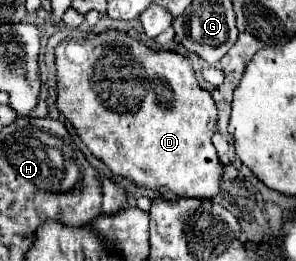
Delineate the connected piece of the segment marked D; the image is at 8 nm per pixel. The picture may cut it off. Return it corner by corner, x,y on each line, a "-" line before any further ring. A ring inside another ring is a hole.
120,30
100,32
100,36
96,36
96,44
94,44
94,40
92,42
88,42
88,40
76,42
72,48
68,48
68,44
70,44
70,40
60,42
56,46
56,52
54,52
56,82
58,82
58,86
56,86
56,90
58,90
56,106
62,112
62,116
72,122
72,126
76,128
76,134
88,146
88,150
96,158
100,158
112,170
112,174
130,178
138,186
156,190
160,194
176,194
176,196
190,196
190,198
214,198
220,190
220,176
222,176
222,164
220,164
216,148
212,146
212,140
210,140
212,134
214,134
214,124
216,124
216,104
212,100
212,94
198,86
192,62
186,56
182,56
180,52
174,52
174,50
154,50
154,48
146,46
144,42
140,42
138,38
132,38
128,32
120,32

